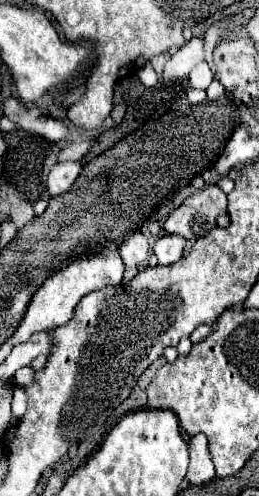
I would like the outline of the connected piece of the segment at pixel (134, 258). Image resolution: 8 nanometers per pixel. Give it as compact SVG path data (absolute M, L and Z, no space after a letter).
M134 232L121 244L119 253L126 268L137 267L149 257L148 241L141 232Z

